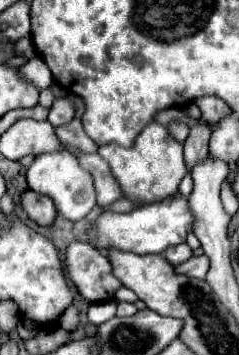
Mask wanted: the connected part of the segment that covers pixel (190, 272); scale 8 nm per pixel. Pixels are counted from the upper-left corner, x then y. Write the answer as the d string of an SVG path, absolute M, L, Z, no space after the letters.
M203 254L203 256L193 256L193 258L189 258L187 262L175 266L177 272L187 274L187 276L191 276L191 278L205 278L207 268L209 268L209 260L207 260L205 254Z

